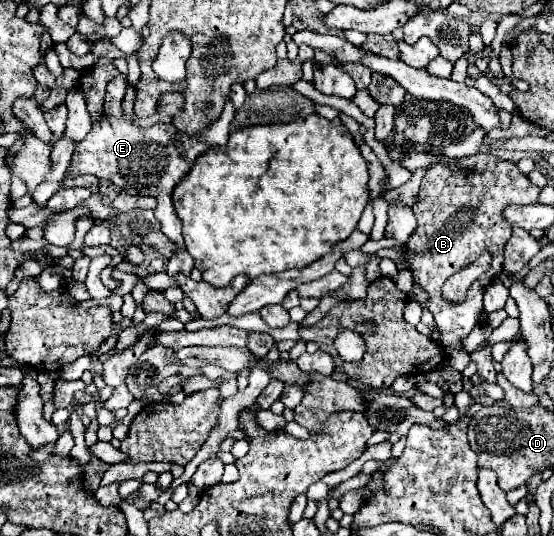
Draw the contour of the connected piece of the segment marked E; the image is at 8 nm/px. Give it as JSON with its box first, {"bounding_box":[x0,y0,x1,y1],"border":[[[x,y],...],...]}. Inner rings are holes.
{"bounding_box":[72,86,234,248],"border":[[[128,86],[126,96],[122,100],[122,118],[104,118],[102,124],[94,124],[90,134],[76,144],[72,156],[72,172],[76,174],[94,174],[96,178],[106,178],[112,184],[120,186],[128,194],[150,194],[156,198],[156,218],[162,224],[162,232],[178,246],[184,248],[184,240],[180,234],[180,218],[176,216],[172,204],[174,186],[180,184],[196,158],[214,146],[224,146],[230,136],[230,122],[234,118],[234,106],[228,102],[218,120],[210,122],[208,128],[200,130],[196,136],[188,136],[180,132],[172,124],[154,124],[150,128],[140,128],[134,124],[134,100],[136,88]]]}

